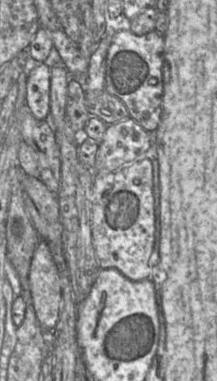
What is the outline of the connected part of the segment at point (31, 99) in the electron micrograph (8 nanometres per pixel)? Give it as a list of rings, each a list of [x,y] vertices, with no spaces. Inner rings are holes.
[[[44,63],[27,74],[25,106],[38,120],[46,120],[49,115],[50,75],[50,68]]]

